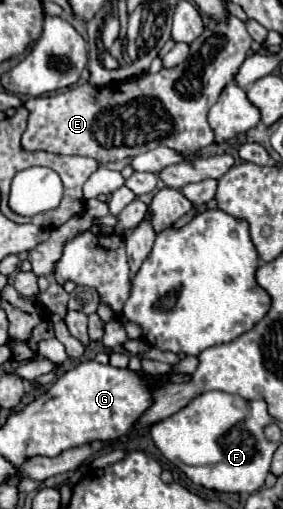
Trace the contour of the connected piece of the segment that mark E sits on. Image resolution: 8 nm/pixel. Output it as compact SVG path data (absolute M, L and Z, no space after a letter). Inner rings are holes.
M229 16L227 22L223 22L223 26L217 26L211 32L205 30L195 42L191 42L191 54L183 64L177 64L173 68L163 68L157 74L145 74L129 82L117 82L111 86L93 88L91 84L75 84L59 94L29 98L25 100L25 108L29 110L29 120L21 144L25 150L77 154L77 156L95 158L97 162L117 162L127 156L153 150L157 146L171 146L175 150L183 150L183 154L193 154L213 144L215 136L207 122L207 112L217 102L225 84L237 74L239 66L247 58L251 42L253 38L249 36L245 24L239 18Z

